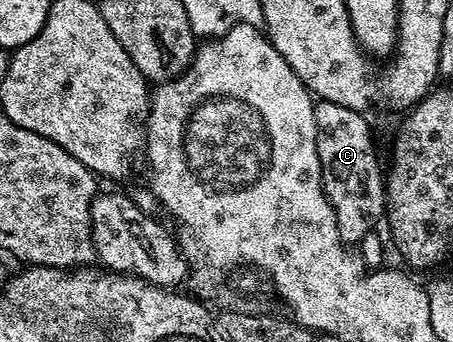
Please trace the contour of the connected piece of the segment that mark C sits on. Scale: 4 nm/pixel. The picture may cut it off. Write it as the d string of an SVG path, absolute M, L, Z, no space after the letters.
M317 100L315 107L316 142L324 193L330 207L334 207L341 241L349 247L356 247L367 233L377 228L379 221L381 224L386 213L386 177L380 174L369 118L350 107L329 101Z

